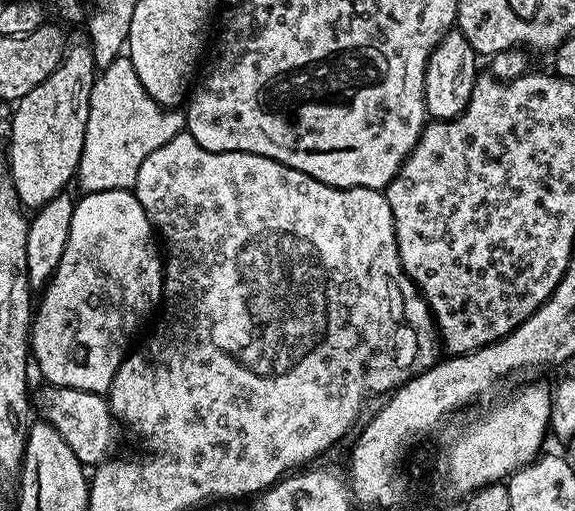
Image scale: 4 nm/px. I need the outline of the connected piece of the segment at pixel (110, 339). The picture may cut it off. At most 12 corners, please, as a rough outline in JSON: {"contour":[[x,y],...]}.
{"contour":[[133,190],[84,193],[34,305],[47,384],[104,395],[161,304]]}

